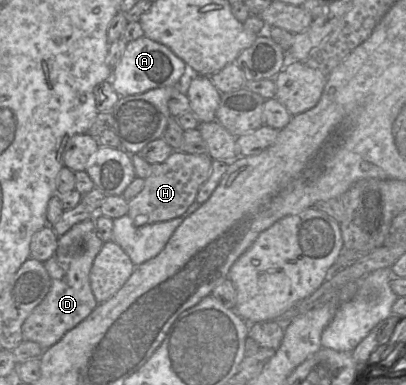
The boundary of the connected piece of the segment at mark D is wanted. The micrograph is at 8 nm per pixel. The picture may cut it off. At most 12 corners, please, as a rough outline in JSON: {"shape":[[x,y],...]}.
{"shape":[[92,218],[44,262],[49,292],[23,340],[57,343],[95,309],[90,271],[103,241]]}

